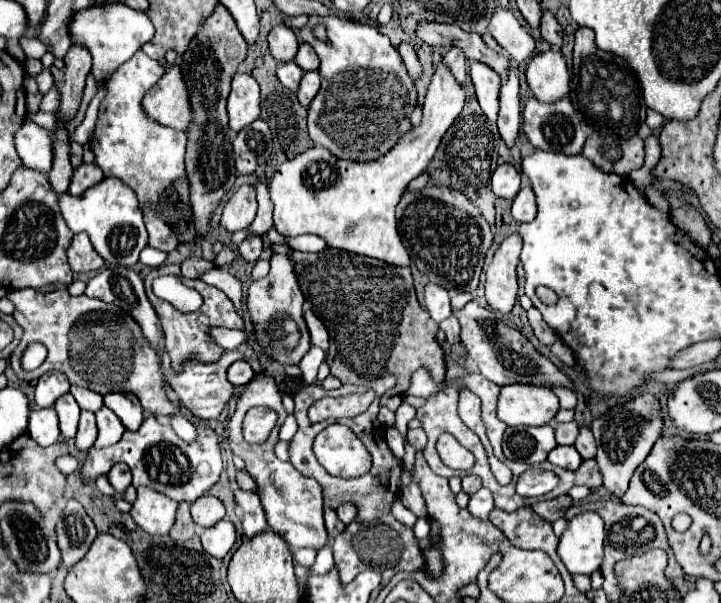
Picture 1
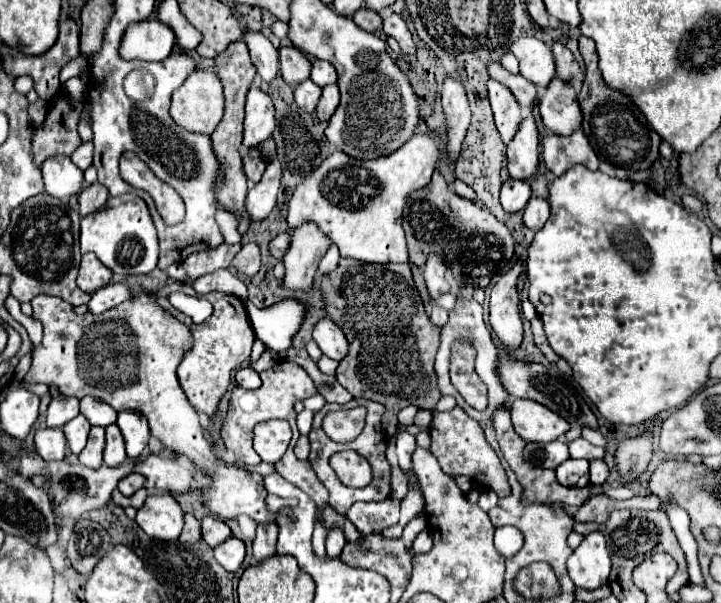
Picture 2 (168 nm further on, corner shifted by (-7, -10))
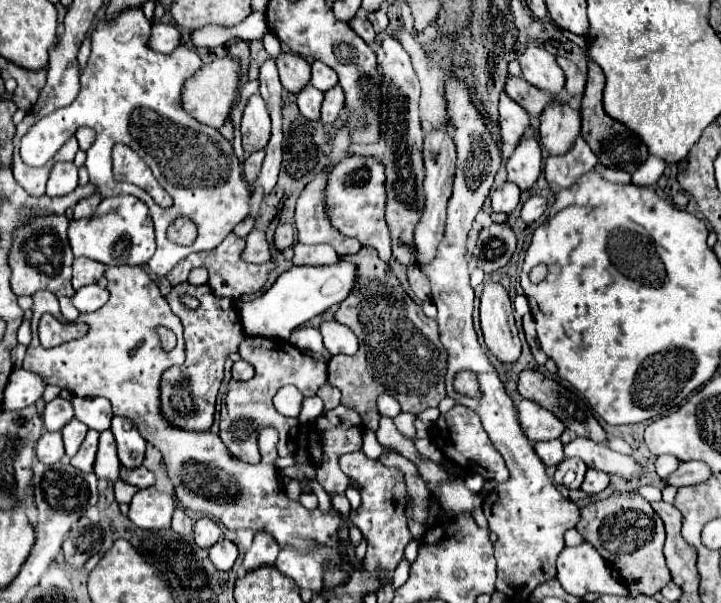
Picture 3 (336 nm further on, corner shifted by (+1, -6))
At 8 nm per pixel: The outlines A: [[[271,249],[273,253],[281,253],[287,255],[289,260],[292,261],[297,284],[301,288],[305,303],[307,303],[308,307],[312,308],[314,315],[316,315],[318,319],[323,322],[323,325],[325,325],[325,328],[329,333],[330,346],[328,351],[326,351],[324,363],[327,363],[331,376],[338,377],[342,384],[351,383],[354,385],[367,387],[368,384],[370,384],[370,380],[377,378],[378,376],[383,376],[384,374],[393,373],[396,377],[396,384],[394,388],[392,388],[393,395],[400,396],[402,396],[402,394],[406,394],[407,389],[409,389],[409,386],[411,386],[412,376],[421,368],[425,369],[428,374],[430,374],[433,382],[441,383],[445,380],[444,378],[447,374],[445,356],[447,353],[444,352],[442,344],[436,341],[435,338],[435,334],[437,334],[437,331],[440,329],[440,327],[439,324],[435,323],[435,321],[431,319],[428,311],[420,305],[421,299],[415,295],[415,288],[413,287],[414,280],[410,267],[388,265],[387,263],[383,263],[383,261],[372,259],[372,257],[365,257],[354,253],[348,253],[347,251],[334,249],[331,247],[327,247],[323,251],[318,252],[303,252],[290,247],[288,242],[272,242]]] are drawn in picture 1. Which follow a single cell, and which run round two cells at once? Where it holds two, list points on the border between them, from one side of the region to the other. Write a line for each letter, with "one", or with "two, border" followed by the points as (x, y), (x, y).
A: one

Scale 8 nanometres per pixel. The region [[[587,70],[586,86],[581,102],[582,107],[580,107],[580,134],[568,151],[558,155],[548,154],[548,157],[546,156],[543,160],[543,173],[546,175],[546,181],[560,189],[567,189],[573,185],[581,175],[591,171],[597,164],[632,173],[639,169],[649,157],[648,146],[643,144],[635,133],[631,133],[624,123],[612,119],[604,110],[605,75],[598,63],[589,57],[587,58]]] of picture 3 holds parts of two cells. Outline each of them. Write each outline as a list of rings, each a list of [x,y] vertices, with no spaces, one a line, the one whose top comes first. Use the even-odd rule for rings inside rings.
[[[587,58],[587,80],[583,92],[580,107],[581,131],[579,136],[584,138],[590,150],[598,156],[599,164],[606,167],[621,169],[632,173],[644,164],[649,157],[648,146],[643,144],[635,133],[631,133],[624,123],[612,119],[603,106],[603,87],[605,87],[605,75],[601,67],[592,58]]]
[[[578,136],[568,151],[558,155],[548,154],[548,157],[545,157],[543,173],[548,183],[560,189],[567,189],[597,164],[599,164],[598,156],[590,150],[584,138]]]

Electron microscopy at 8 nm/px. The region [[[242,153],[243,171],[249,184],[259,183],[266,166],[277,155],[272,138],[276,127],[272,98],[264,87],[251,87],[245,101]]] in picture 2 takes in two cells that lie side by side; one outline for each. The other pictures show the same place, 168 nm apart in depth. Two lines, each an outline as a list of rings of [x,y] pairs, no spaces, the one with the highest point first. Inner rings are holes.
[[[251,87],[245,101],[242,149],[256,147],[272,138],[276,127],[272,98],[264,87]]]
[[[274,138],[267,139],[262,144],[244,149],[242,153],[243,171],[249,184],[259,183],[266,166],[277,155],[277,146]]]

